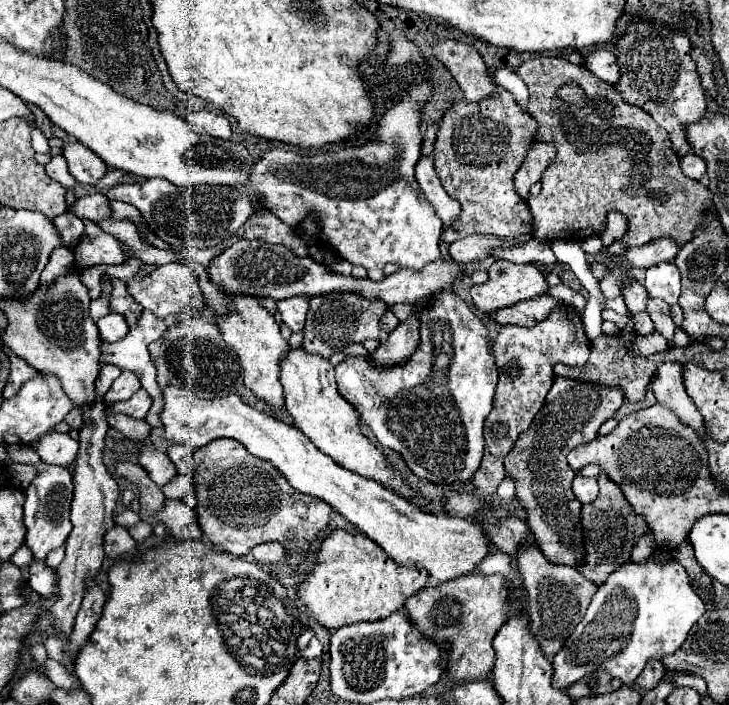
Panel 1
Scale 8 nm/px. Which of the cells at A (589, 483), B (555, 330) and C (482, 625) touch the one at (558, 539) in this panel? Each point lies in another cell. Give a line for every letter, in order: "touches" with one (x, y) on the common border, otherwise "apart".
A: touches (573, 492)
B: touches (522, 432)
C: apart

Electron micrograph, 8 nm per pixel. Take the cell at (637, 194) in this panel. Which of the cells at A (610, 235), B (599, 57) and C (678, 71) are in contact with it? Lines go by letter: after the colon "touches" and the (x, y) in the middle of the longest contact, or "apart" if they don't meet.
A: touches (622, 216)
B: touches (598, 76)
C: touches (650, 116)

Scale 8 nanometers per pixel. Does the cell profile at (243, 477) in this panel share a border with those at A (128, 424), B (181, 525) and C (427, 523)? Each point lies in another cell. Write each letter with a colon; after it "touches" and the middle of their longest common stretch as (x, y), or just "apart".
A: apart
B: touches (198, 522)
C: touches (270, 464)

